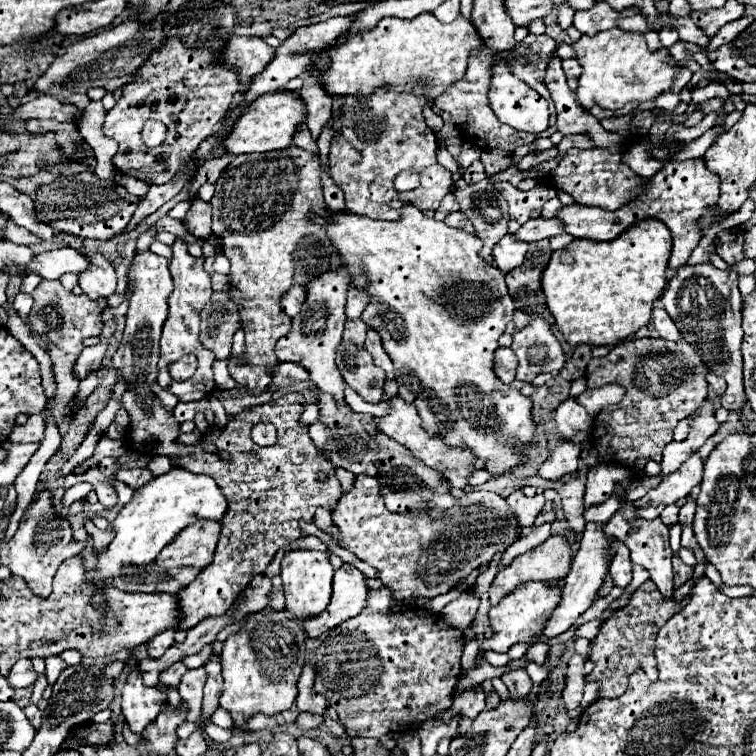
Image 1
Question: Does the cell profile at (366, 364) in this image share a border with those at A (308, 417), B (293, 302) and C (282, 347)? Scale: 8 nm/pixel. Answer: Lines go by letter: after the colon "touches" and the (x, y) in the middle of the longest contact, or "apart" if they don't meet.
A: apart
B: apart
C: touches (338, 366)

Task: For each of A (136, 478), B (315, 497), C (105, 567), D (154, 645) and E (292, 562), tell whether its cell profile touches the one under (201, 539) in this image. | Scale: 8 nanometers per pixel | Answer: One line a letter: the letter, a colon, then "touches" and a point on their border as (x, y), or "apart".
A: apart
B: touches (216, 545)
C: touches (183, 529)
D: apart
E: apart

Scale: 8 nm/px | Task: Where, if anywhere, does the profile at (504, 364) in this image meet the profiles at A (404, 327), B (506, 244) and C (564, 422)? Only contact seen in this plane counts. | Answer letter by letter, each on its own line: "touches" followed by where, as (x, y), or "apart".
A: touches (494, 370)
B: apart
C: apart

